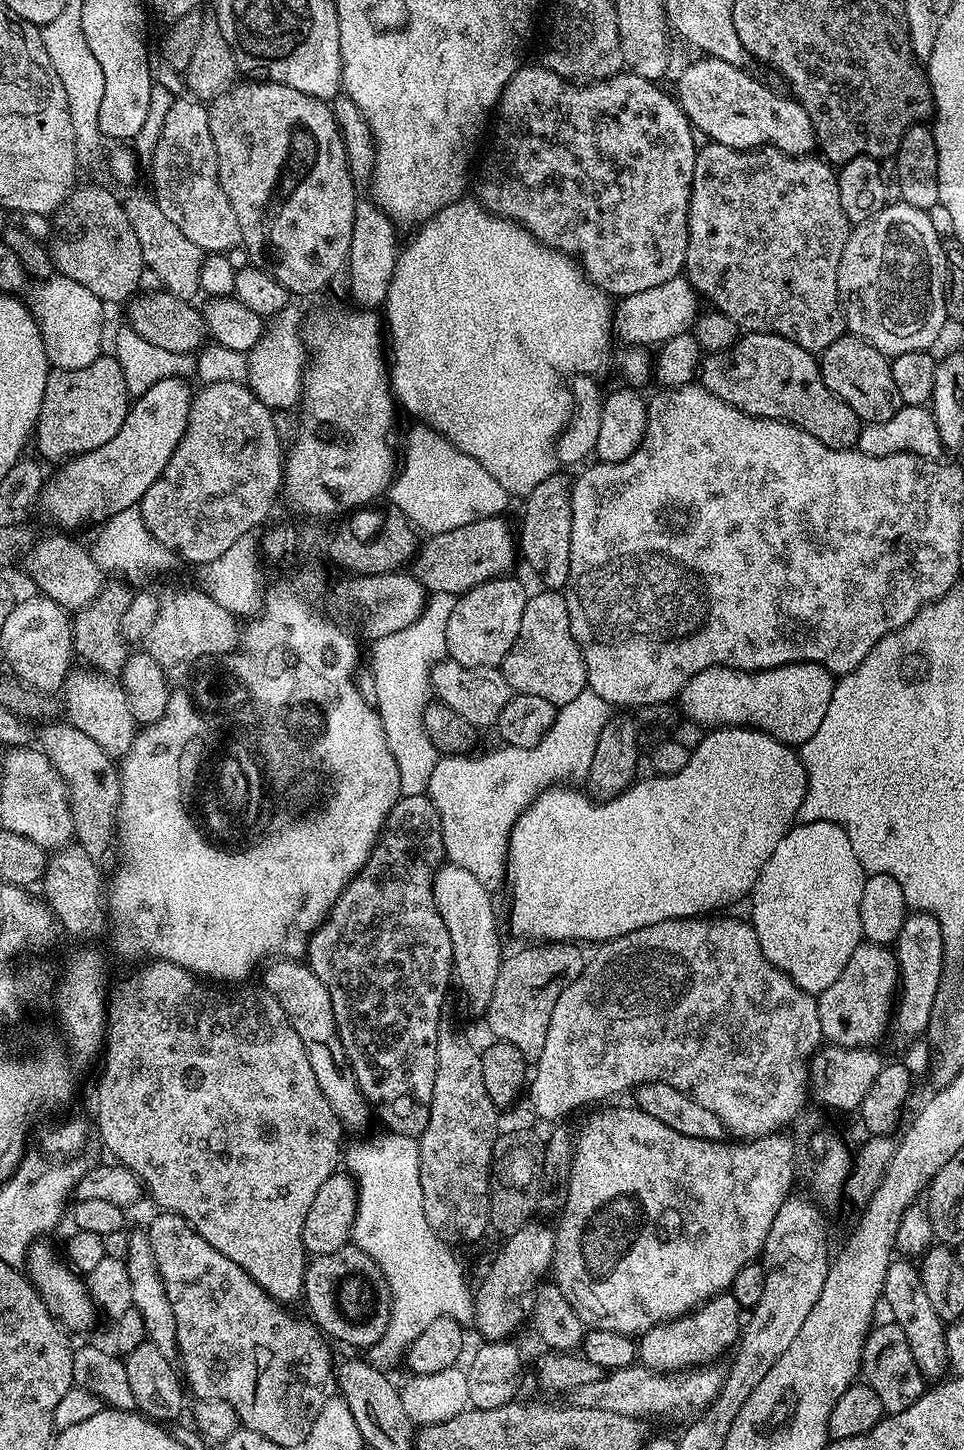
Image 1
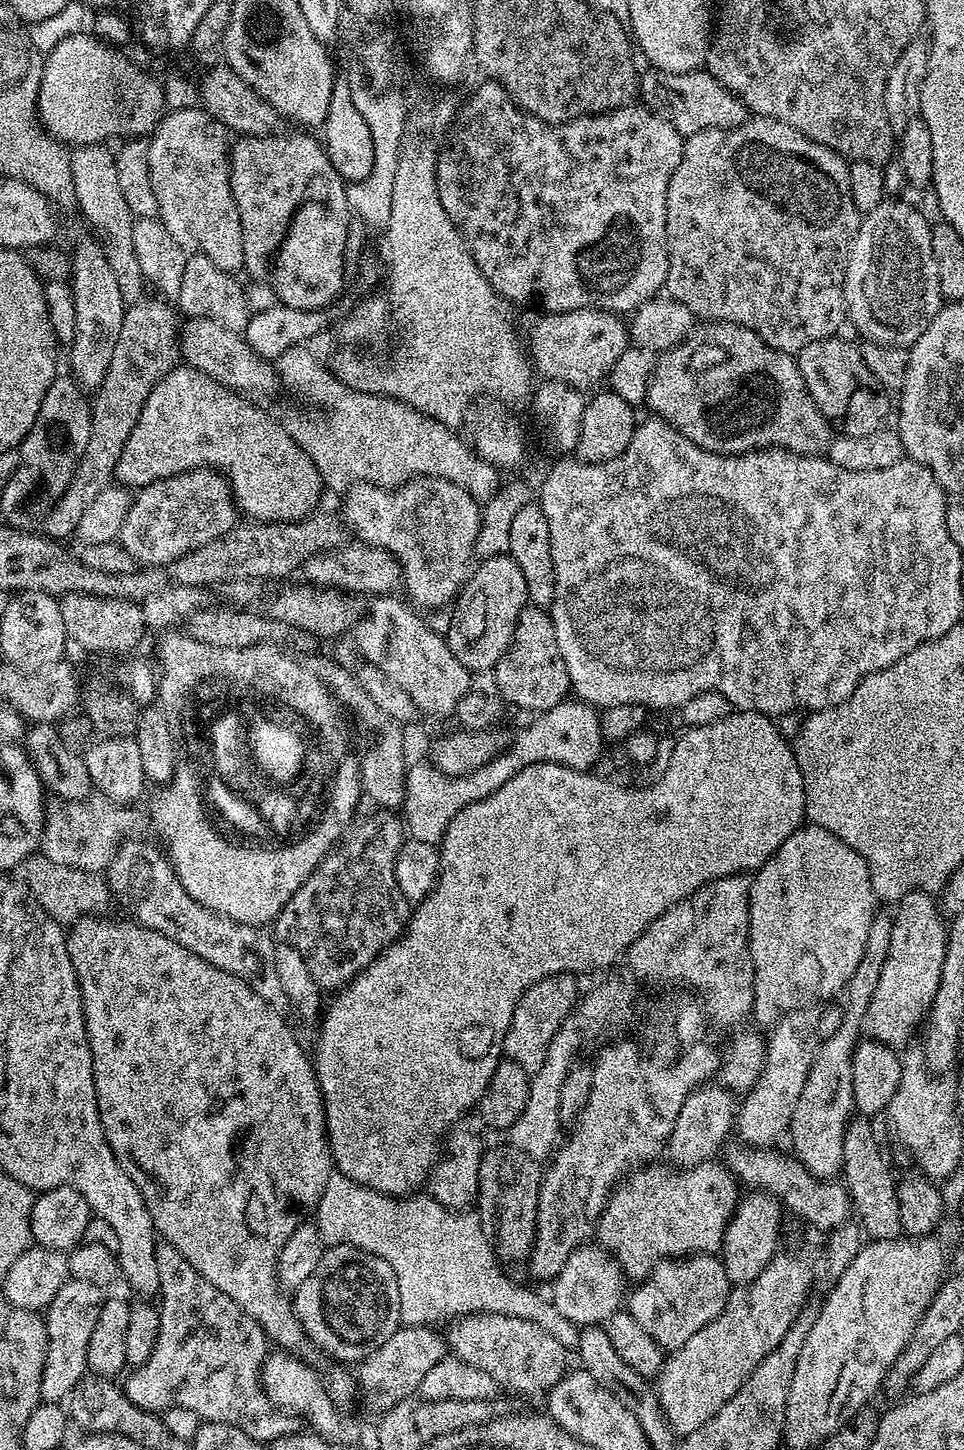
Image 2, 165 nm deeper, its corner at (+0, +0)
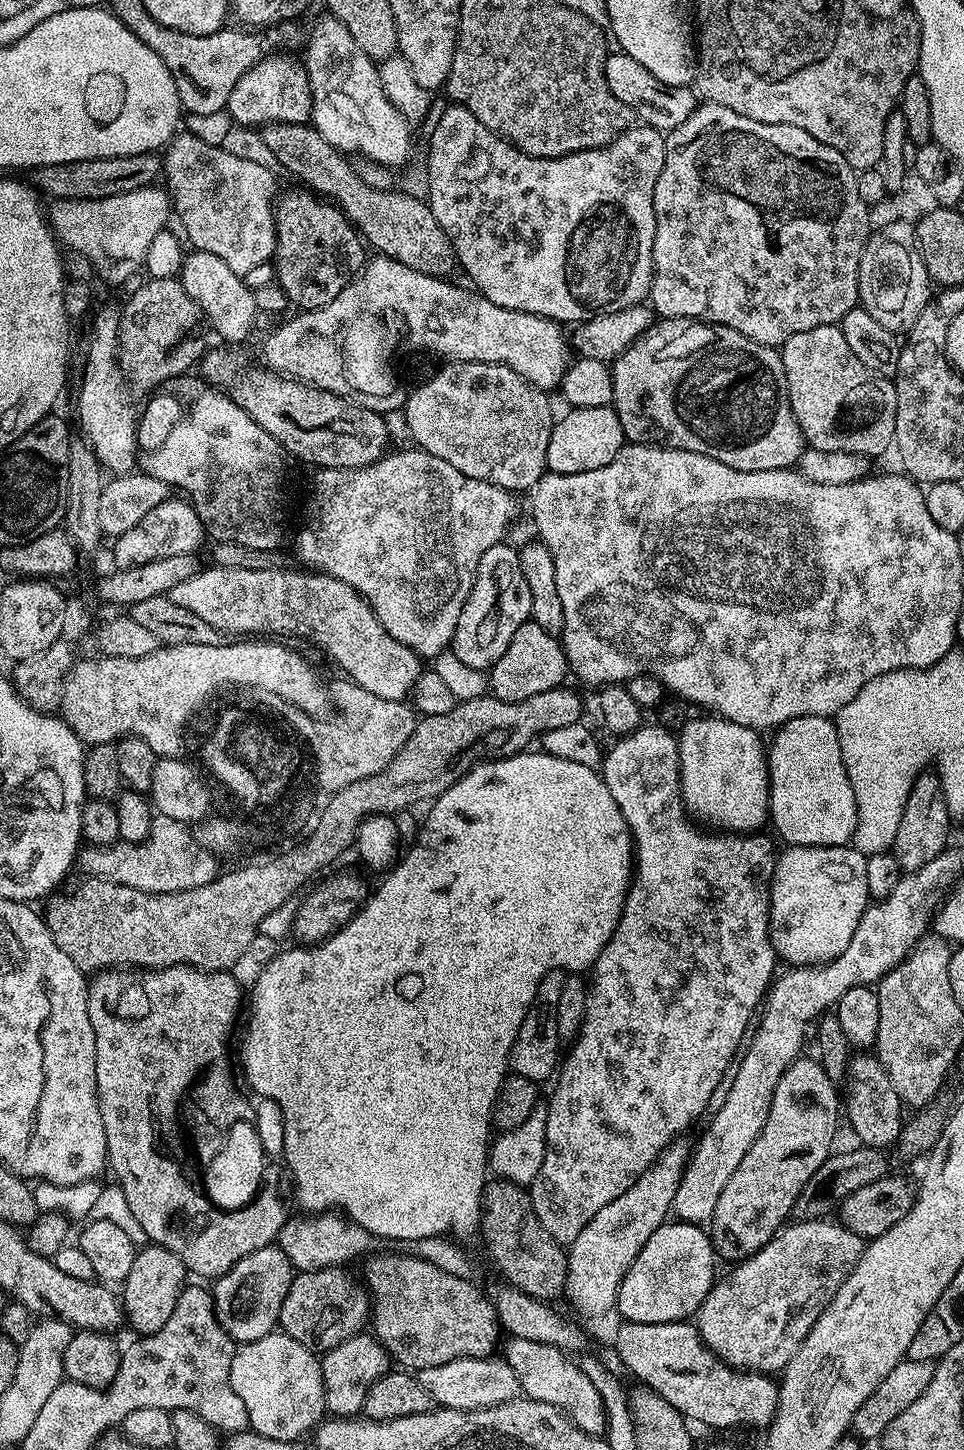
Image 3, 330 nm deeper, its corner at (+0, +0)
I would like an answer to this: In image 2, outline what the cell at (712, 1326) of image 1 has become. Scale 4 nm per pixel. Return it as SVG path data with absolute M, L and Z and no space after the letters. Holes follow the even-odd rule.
M697 1254L661 1260L651 1274L633 1288L636 1289L632 1297L626 1300L626 1311L660 1348L675 1350L722 1312L728 1301L730 1281L723 1259L712 1254Z

